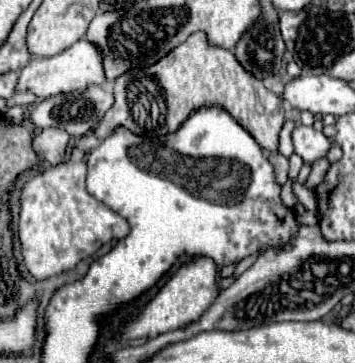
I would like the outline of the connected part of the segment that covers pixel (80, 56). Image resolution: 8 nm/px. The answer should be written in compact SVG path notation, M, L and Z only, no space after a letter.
M83 38L51 58L33 58L29 66L21 70L17 92L33 92L37 98L45 100L49 96L57 96L63 92L85 92L89 86L103 86L105 82L107 76L103 72L103 54L99 52L99 48L95 48L95 44Z

